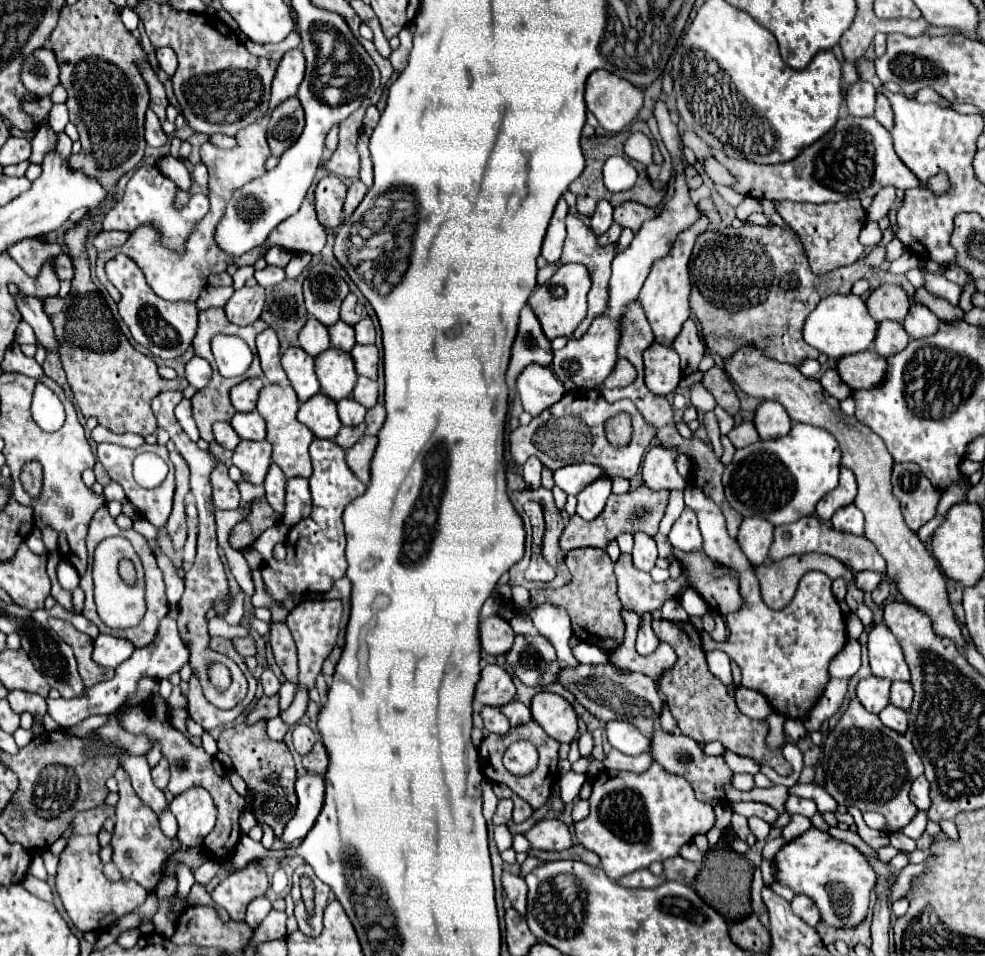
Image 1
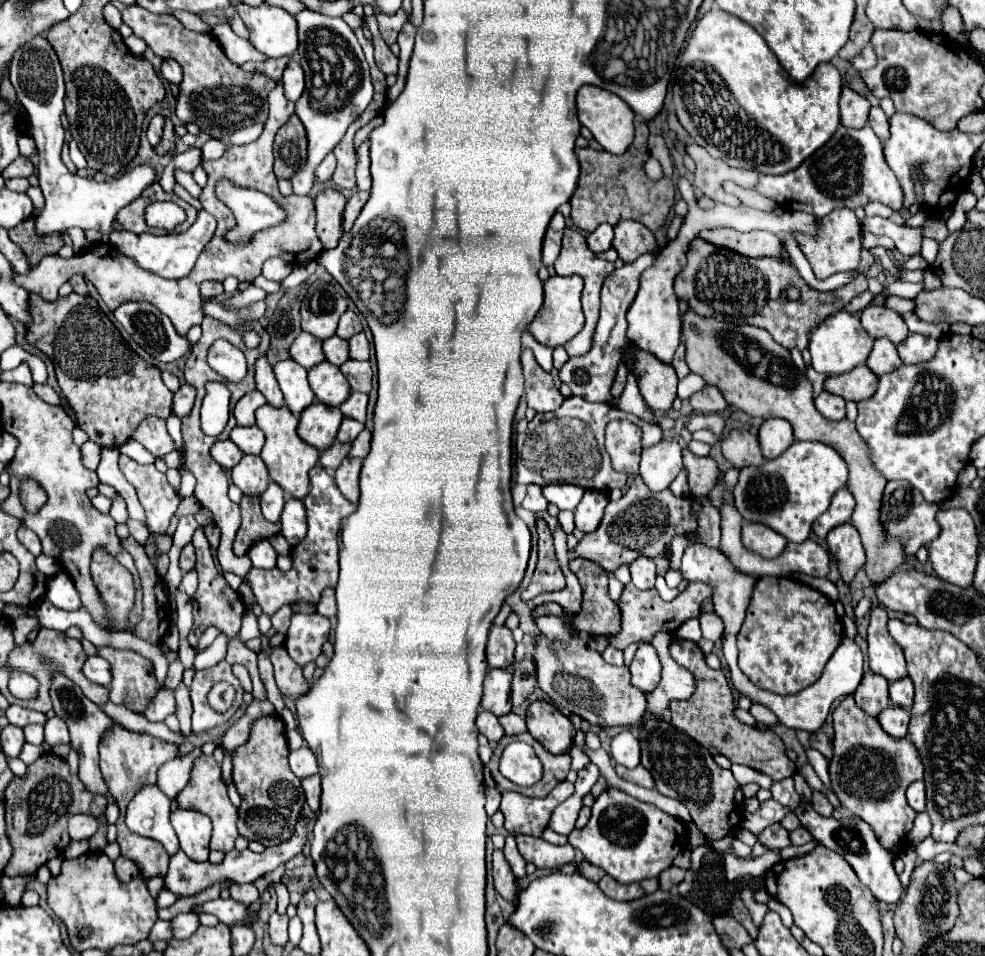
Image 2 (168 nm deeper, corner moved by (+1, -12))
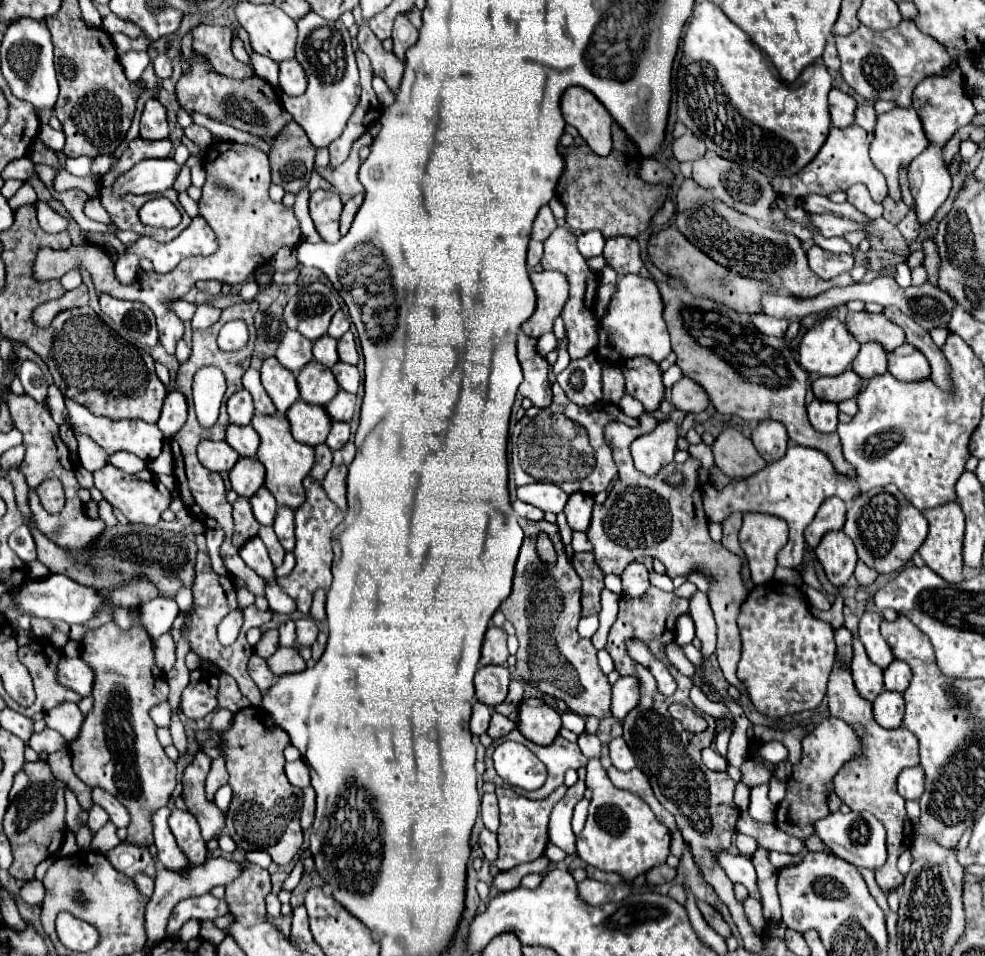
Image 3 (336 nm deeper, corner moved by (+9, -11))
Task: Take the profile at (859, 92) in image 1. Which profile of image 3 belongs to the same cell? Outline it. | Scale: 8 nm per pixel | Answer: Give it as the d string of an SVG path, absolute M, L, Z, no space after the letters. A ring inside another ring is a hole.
M832 89L828 101L830 101L830 115L834 127L848 127L854 123L856 101L850 95L842 93L840 89Z

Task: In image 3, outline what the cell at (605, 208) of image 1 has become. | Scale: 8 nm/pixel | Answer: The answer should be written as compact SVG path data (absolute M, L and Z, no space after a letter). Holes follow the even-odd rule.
M586 231L578 235L578 249L580 253L588 259L594 255L602 255L604 249L604 237L600 235L600 231Z

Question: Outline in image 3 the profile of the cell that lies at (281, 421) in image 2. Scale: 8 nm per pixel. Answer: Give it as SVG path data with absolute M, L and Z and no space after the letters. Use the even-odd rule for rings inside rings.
M254 415L250 423L256 433L260 435L260 449L256 459L266 467L266 489L276 497L278 505L286 505L296 509L304 503L304 487L302 479L310 473L314 465L314 449L298 443L290 433L290 423L286 417L280 415Z

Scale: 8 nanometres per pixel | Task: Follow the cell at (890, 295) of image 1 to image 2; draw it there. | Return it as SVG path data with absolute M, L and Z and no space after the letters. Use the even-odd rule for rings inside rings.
M870 304L862 316L862 328L876 340L876 338L888 338L894 344L900 344L908 334L908 326L904 324L902 316L894 310L888 310L886 306L874 306Z

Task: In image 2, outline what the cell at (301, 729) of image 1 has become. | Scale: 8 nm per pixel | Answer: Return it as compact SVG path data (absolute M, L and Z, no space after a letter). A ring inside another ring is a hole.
M308 746L296 750L296 752L290 752L290 768L292 772L302 780L306 776L314 776L318 774L318 764L316 764L316 758L312 754L312 750Z

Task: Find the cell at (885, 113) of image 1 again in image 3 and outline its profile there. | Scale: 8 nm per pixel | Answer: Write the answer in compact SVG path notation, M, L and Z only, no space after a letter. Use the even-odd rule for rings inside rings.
M866 103L866 105L858 105L856 109L856 125L860 125L862 129L866 129L868 133L874 131L874 125L876 125L876 111L872 107L872 103Z

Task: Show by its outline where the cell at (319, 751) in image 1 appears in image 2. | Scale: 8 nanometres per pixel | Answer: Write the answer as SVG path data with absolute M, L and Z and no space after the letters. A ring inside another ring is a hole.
M310 776L302 780L302 788L306 792L306 802L312 812L318 812L320 808L320 776Z

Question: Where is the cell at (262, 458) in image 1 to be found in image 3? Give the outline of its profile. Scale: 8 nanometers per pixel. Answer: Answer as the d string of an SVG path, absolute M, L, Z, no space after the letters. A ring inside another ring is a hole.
M240 457L230 471L232 489L240 497L250 497L264 485L264 467L254 457Z

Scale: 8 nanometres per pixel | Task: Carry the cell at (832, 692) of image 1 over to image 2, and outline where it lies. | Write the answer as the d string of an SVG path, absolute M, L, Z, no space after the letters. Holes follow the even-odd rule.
M812 733L810 735L810 746L812 746L812 748L816 748L818 752L822 752L828 760L830 760L830 758L832 758L832 754L834 754L832 740L829 739L824 733Z

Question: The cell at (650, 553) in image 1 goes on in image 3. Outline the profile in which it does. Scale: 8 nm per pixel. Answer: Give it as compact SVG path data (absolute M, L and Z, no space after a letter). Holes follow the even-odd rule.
M632 561L622 575L622 593L628 597L640 597L648 587L648 569L642 563Z

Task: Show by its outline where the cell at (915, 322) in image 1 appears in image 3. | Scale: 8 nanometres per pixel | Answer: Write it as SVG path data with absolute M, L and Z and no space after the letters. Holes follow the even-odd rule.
M904 343L896 351L888 353L888 371L900 381L918 381L930 375L930 365L916 347Z

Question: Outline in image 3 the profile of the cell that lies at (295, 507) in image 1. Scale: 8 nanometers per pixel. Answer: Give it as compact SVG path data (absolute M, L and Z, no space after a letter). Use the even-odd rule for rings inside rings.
M278 507L276 519L274 519L274 531L286 551L294 549L294 509Z

